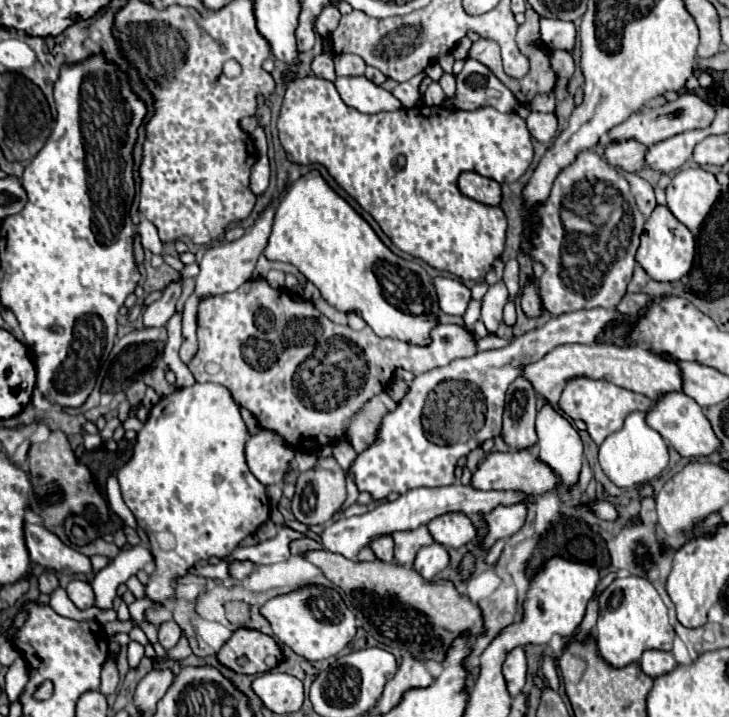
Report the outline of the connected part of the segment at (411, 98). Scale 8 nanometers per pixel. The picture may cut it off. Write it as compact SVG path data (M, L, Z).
M418 74L412 80L408 80L404 84L398 84L392 90L392 94L396 98L400 98L400 102L402 102L404 108L412 108L412 106L418 106L420 104L420 90L418 90L418 86L420 86L420 80L422 78L424 78L424 74Z

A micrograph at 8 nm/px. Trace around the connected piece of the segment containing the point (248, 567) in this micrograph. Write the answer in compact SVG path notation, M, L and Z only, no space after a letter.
M234 560L234 562L228 564L228 574L230 574L232 580L244 580L244 578L250 576L254 570L256 570L256 564L250 562L250 560L244 560L244 562Z

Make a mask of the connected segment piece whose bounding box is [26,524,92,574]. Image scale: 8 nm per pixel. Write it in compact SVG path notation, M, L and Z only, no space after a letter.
M26 524L26 546L32 562L64 574L92 574L88 556L66 546L56 534L38 524Z

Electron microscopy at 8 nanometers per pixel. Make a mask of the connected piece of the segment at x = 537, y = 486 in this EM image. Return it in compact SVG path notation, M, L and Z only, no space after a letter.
M492 452L472 472L470 486L476 490L522 490L544 496L558 490L558 476L530 452Z

